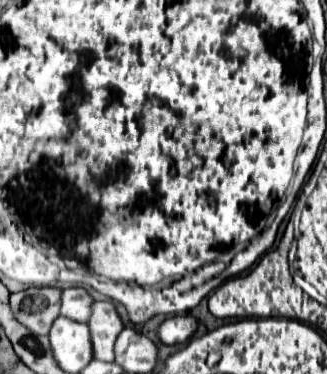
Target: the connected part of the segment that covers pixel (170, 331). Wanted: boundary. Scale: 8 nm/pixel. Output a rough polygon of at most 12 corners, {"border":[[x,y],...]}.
{"border":[[173,316],[159,326],[163,344],[185,344],[197,330],[195,316]]}

